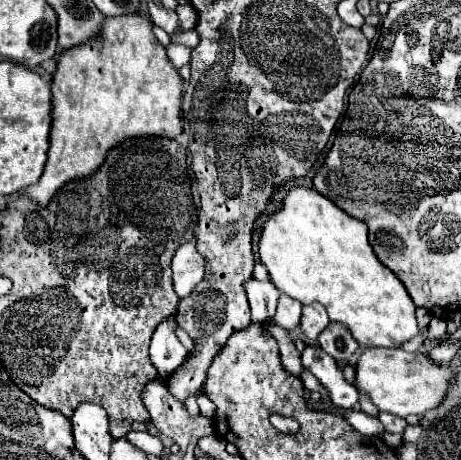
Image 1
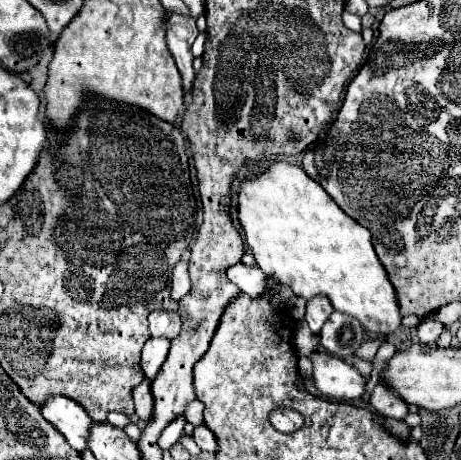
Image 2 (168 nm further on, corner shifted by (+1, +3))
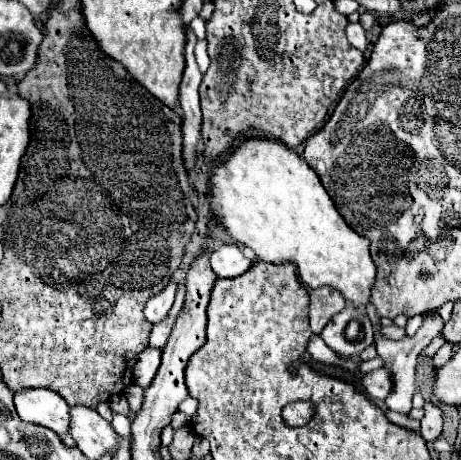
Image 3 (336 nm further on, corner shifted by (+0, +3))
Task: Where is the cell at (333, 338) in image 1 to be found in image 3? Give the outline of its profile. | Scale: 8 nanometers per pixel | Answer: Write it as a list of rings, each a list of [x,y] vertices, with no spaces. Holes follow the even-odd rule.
[[[350,305],[330,319],[330,323],[324,327],[320,337],[340,357],[360,355],[368,345],[374,343],[374,331],[372,331],[370,319],[364,315],[362,309],[356,309],[356,307],[350,307]],[[350,321],[358,321],[360,323],[360,333],[352,341],[346,337],[346,327],[348,327]]]

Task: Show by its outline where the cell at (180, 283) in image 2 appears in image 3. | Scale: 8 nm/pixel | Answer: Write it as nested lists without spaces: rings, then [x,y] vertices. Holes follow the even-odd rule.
[[[170,281],[168,287],[164,291],[160,291],[158,295],[154,295],[146,307],[144,307],[144,317],[150,321],[150,323],[160,323],[166,313],[170,311],[172,303],[174,303],[174,297],[176,297],[176,291],[180,287],[180,281]]]

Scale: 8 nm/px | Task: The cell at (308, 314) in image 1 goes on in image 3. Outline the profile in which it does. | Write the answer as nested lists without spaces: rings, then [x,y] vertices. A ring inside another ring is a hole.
[[[320,287],[310,291],[310,327],[318,335],[326,323],[346,307],[344,297],[332,287]]]

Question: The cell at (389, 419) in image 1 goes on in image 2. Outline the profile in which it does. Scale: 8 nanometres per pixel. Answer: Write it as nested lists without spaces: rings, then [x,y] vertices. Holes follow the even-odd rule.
[[[377,383],[377,387],[373,389],[371,397],[369,397],[371,407],[383,415],[383,417],[395,417],[395,419],[403,419],[409,413],[409,405],[387,385]]]

